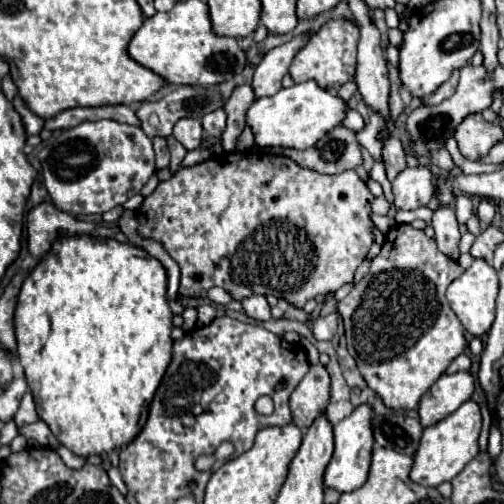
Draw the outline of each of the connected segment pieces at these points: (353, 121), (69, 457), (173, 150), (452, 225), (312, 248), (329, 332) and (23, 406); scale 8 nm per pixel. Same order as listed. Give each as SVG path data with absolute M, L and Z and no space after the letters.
M352 108L346 110L346 118L344 118L342 124L344 124L346 128L354 130L354 132L358 132L360 128L364 128L364 120L362 120L362 116L360 116L356 110L352 110Z
M58 446L58 448L56 448L56 452L60 454L62 462L64 462L68 468L80 470L80 468L86 464L86 460L84 460L84 458L78 458L78 456L74 456L74 454L72 454L68 448L64 448L64 446Z
M168 136L168 148L170 148L170 154L172 154L172 160L170 160L170 170L172 172L176 172L178 168L180 168L180 162L182 162L182 158L186 156L186 148L174 138L174 136Z
M448 206L436 208L434 210L434 218L432 218L432 226L434 226L434 240L438 244L438 250L442 254L446 254L450 260L458 260L460 250L460 230L458 230L458 222L454 216L454 210Z
M230 152L230 154L218 154L212 156L196 166L190 168L180 168L170 180L160 182L158 188L144 198L142 206L134 212L136 220L138 220L138 234L150 240L156 240L164 246L164 250L170 254L170 258L180 266L180 288L178 292L184 298L206 298L208 290L214 286L222 286L234 300L242 300L254 294L272 294L276 298L284 298L286 302L294 304L296 308L302 308L310 298L316 298L318 294L326 294L326 292L336 292L340 286L344 286L346 282L352 282L354 278L354 270L364 262L370 246L372 246L372 222L370 222L370 204L372 204L374 196L368 190L368 186L364 184L364 180L360 180L360 176L354 170L346 170L334 176L328 174L320 174L308 168L298 166L294 160L290 160L288 156L280 156L280 154L254 154L254 152Z
M336 314L320 316L312 326L312 334L316 340L332 340L336 334Z
M26 392L22 402L20 402L20 408L14 416L14 422L18 426L24 426L24 424L30 424L30 422L36 422L38 420L38 414L36 414L36 406L34 406L34 400L32 400L32 394Z

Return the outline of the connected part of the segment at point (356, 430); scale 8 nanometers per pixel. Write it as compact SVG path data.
M362 404L354 408L354 412L334 426L334 456L324 472L324 486L334 488L336 492L354 492L358 490L364 480L368 478L370 456L372 456L372 428L370 428L370 406Z

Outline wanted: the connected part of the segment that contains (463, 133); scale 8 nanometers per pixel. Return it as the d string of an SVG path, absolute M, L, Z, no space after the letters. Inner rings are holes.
M472 114L464 118L464 122L456 128L454 134L462 156L468 160L478 160L488 154L488 150L502 140L502 128L490 122L484 122L480 114Z

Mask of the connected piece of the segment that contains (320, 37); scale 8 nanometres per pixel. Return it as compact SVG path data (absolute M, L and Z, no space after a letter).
M330 20L326 22L308 44L294 56L290 66L290 76L294 82L316 80L320 88L336 92L342 84L354 80L356 74L356 46L358 46L358 28L348 20Z

